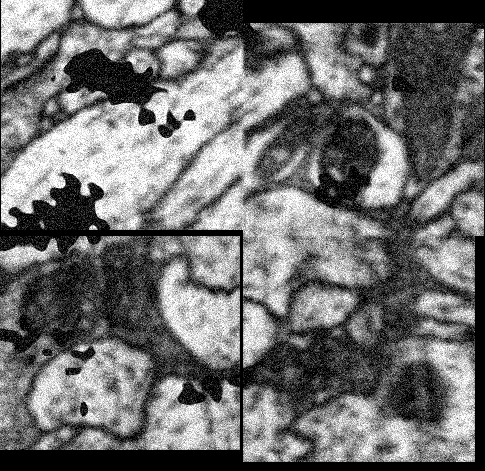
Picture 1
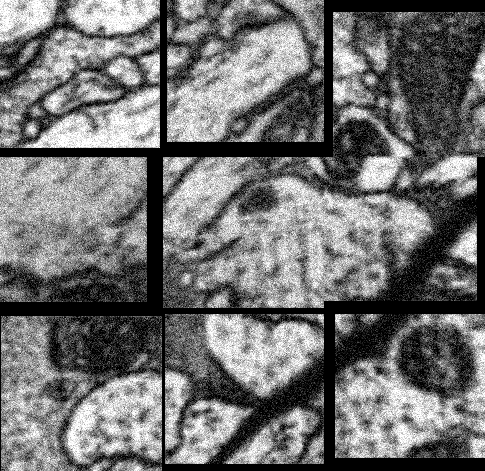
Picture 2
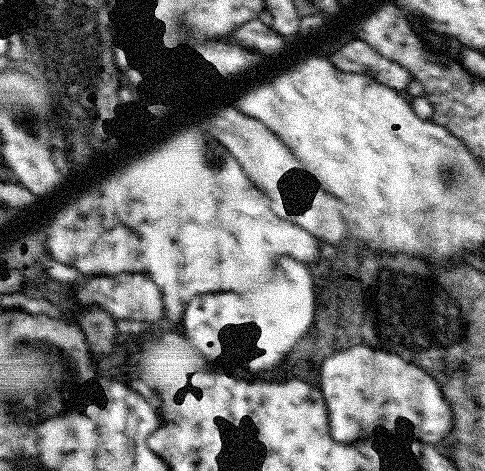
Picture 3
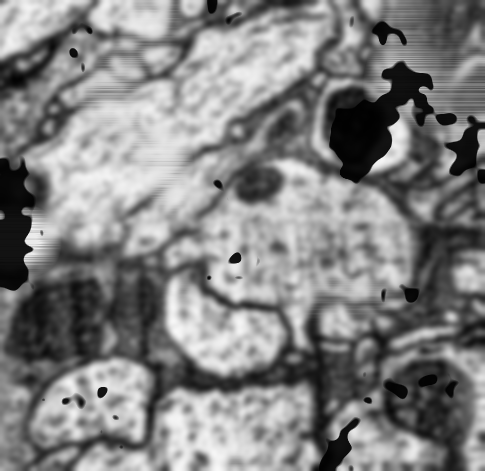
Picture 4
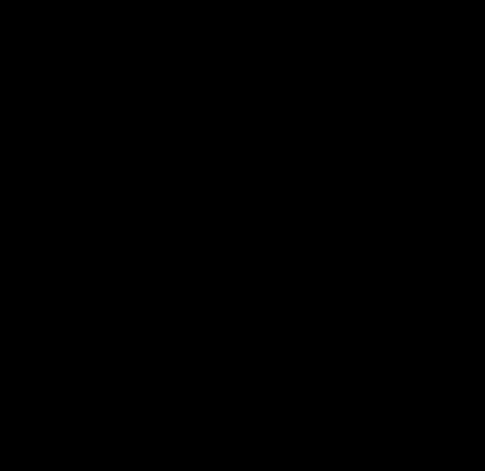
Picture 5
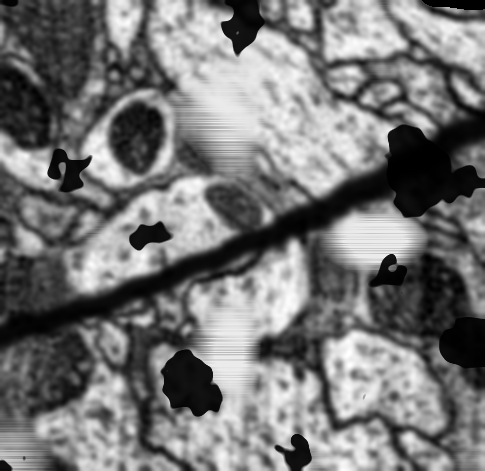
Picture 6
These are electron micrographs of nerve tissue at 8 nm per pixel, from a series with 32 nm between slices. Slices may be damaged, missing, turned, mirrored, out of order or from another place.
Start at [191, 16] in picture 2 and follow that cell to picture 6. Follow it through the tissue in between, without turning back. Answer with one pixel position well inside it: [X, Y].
[297, 13]

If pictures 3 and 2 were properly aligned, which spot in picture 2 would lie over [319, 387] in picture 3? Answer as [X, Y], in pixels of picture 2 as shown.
[191, 398]

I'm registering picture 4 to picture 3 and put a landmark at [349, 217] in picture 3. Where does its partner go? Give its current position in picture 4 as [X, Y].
[124, 231]

